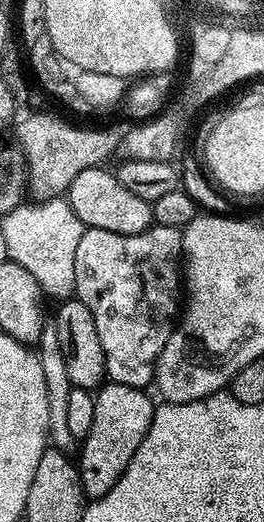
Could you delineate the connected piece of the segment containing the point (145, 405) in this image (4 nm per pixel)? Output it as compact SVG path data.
M113 381L101 384L95 390L94 423L90 423L90 431L82 438L78 449L78 468L85 498L106 495L106 491L110 491L124 474L130 459L134 459L134 451L138 451L138 443L146 439L152 422L154 401L148 395L145 390Z

